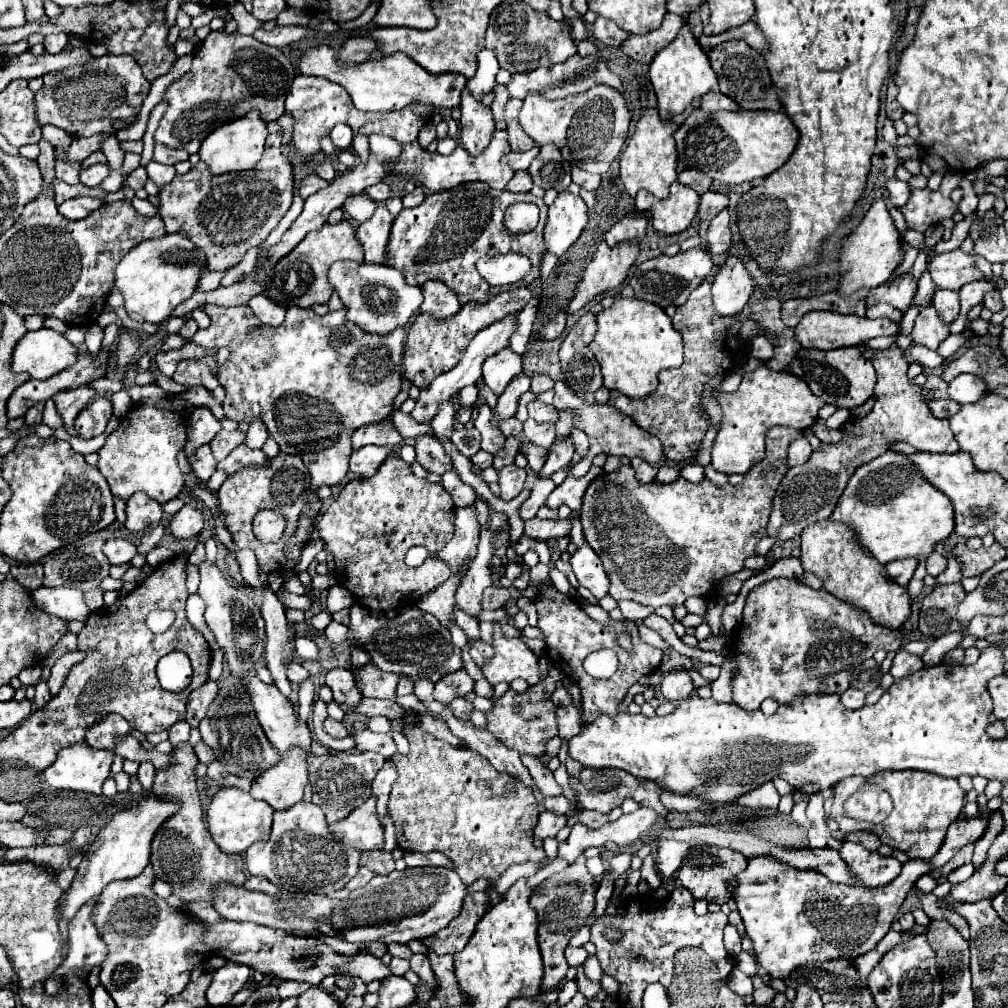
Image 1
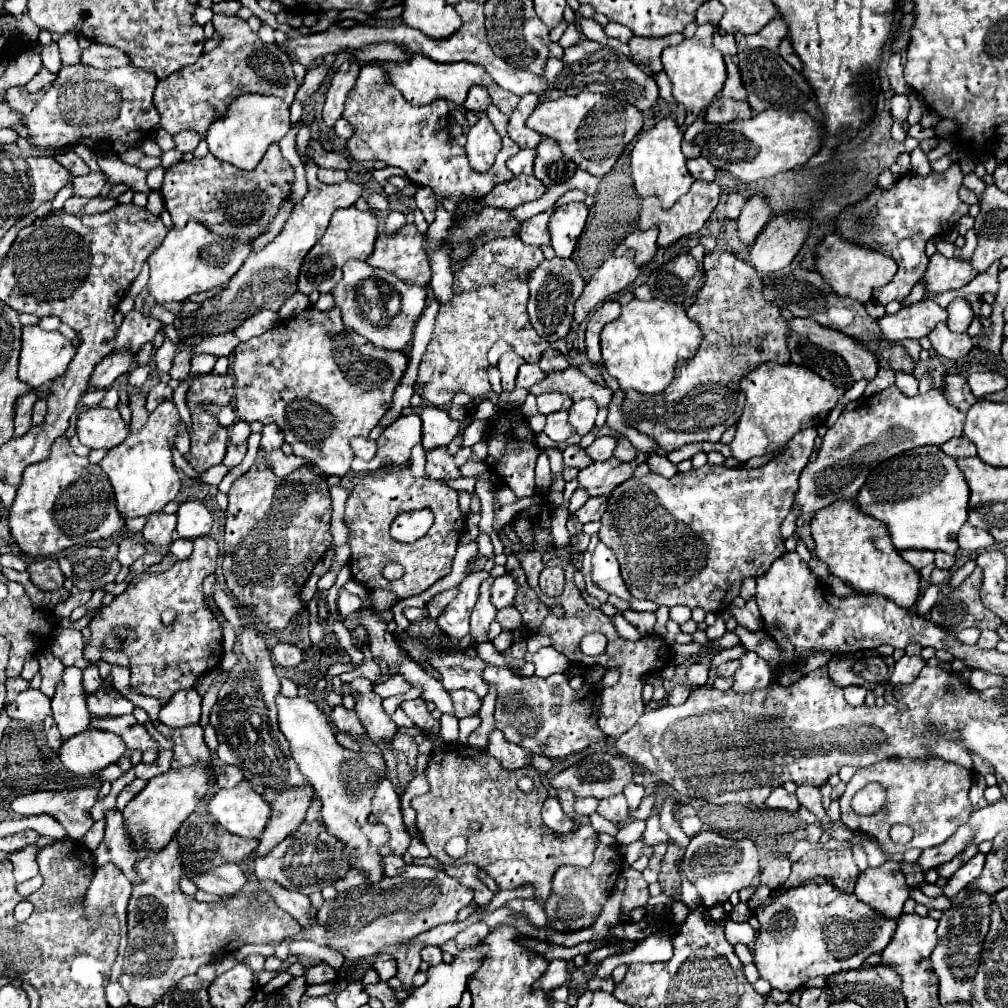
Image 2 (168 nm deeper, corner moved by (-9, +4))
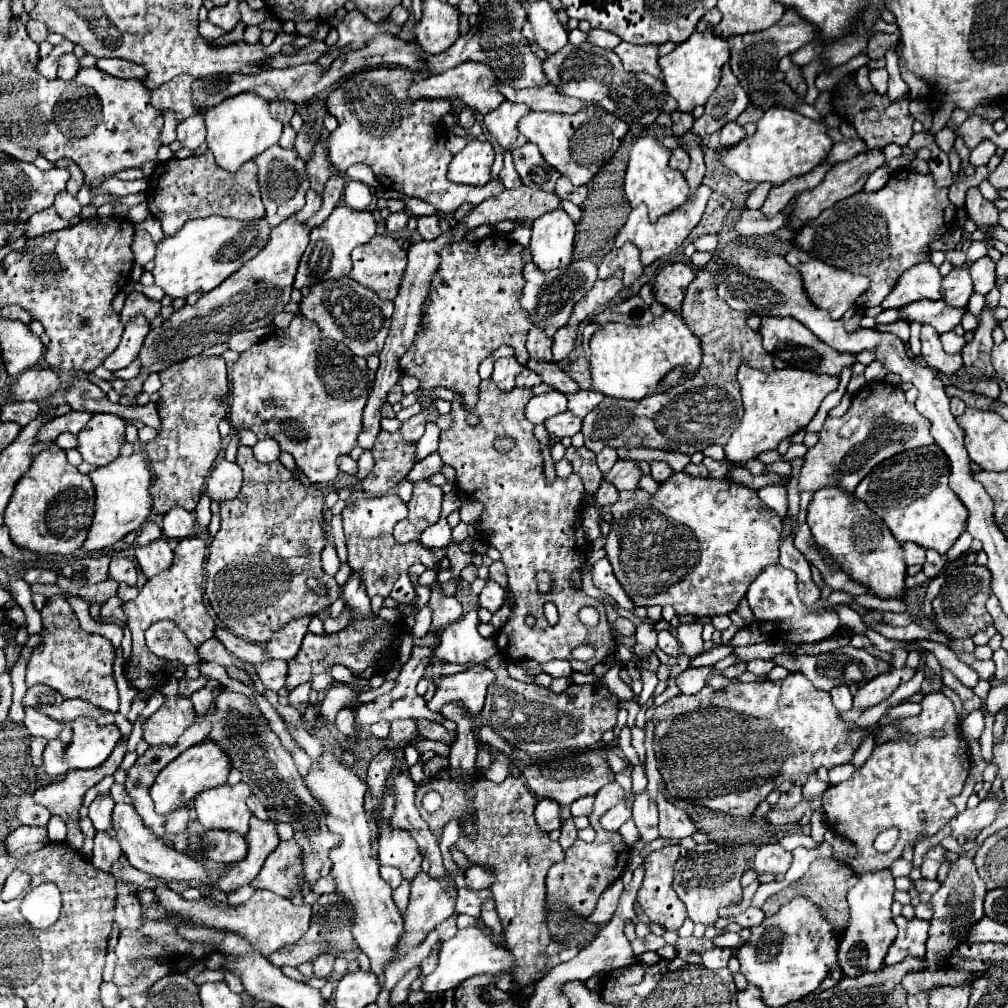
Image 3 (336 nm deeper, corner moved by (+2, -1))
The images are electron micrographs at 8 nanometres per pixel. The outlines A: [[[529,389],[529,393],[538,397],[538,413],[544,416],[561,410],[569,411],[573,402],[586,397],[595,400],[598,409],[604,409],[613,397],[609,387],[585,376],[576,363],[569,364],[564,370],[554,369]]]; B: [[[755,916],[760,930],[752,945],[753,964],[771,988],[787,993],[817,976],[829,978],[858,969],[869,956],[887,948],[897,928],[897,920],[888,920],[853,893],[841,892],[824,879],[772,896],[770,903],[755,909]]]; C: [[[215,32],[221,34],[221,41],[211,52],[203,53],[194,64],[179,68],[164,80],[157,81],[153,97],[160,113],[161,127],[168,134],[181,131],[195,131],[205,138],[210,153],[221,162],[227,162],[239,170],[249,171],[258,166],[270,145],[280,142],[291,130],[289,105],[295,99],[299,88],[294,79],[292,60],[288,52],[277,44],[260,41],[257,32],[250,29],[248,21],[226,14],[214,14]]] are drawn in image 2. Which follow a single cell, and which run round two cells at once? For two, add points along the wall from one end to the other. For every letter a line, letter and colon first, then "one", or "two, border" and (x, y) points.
A: two, border (537, 396), (543, 392), (559, 391), (568, 394), (573, 401)
B: one
C: two, border (288, 105), (275, 95), (252, 92), (241, 94), (207, 128), (204, 137)

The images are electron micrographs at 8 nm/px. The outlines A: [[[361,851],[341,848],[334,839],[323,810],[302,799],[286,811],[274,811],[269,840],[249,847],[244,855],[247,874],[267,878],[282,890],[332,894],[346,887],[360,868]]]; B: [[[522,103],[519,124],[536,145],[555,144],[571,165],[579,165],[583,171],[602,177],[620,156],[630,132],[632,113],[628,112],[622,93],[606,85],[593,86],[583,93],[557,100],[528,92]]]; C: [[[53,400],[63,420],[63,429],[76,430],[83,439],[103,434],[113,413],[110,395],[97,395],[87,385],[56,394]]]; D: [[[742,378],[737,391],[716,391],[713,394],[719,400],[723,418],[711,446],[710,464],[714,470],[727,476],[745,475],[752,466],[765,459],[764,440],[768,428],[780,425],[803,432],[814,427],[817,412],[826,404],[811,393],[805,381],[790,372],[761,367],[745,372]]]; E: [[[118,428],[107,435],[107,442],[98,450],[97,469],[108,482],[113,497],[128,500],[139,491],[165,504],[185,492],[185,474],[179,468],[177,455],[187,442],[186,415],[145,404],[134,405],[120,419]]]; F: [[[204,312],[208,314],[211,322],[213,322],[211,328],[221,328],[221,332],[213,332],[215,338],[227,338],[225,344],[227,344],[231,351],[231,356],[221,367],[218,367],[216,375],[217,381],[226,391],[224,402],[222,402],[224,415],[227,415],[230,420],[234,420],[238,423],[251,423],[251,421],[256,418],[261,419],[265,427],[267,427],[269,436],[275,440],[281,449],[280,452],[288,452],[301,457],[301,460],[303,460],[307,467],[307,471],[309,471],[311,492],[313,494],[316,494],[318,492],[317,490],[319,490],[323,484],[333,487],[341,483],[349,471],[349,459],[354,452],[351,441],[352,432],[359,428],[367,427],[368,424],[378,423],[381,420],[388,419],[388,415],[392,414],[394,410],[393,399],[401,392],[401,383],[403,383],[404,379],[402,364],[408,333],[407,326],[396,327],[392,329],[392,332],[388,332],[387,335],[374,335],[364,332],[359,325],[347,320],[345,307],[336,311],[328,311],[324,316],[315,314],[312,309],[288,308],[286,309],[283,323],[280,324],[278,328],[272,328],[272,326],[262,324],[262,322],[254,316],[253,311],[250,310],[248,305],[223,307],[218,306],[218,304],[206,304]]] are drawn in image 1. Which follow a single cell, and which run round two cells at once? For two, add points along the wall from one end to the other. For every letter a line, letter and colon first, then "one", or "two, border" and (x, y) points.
A: one
B: one
C: two, border (96, 394), (74, 418), (73, 429)
D: one
E: one
F: one

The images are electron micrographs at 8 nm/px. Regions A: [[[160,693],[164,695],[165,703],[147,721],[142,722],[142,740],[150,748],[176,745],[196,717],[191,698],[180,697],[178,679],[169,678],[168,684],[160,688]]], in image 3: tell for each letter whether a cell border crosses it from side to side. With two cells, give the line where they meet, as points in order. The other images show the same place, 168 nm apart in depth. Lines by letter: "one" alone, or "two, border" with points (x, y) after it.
A: one

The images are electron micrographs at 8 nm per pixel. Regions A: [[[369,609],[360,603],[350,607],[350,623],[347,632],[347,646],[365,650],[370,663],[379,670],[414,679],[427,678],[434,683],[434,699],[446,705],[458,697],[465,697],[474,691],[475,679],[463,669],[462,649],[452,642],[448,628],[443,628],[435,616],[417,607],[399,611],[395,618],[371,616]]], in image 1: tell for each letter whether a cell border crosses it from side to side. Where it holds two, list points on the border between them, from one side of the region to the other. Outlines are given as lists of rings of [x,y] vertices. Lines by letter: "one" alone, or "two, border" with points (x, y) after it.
A: two, border (462, 669), (459, 668), (448, 672), (434, 683)

